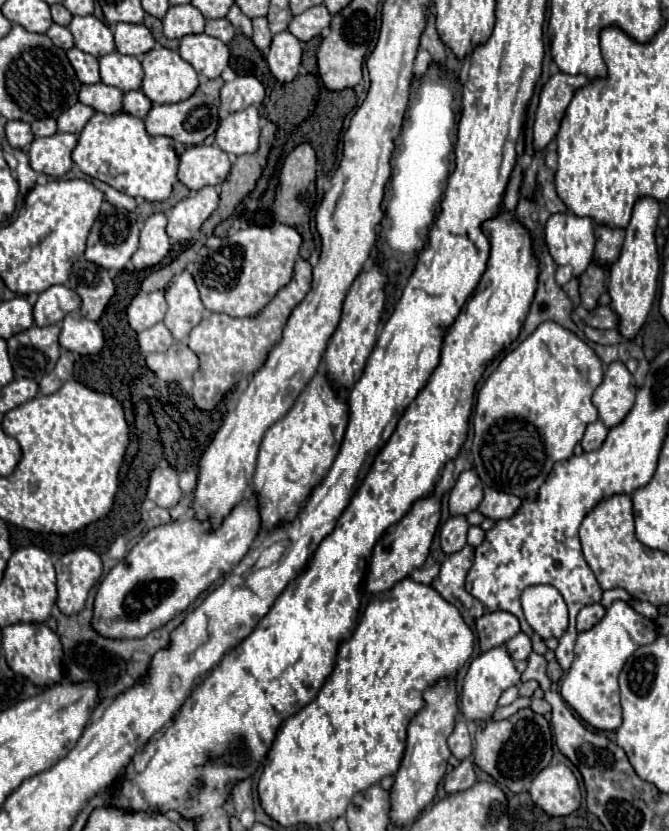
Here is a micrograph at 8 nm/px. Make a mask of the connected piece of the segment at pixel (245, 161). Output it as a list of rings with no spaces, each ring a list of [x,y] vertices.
[[[266,122],[262,128],[262,134],[260,134],[258,150],[254,154],[238,156],[236,162],[232,164],[230,176],[220,186],[220,206],[202,224],[202,232],[206,236],[210,236],[214,226],[220,224],[222,220],[226,220],[234,212],[236,204],[254,190],[256,180],[260,178],[260,174],[264,170],[264,164],[266,164],[266,158],[270,152],[270,142],[274,140],[274,132],[276,132],[276,126],[272,122]]]

